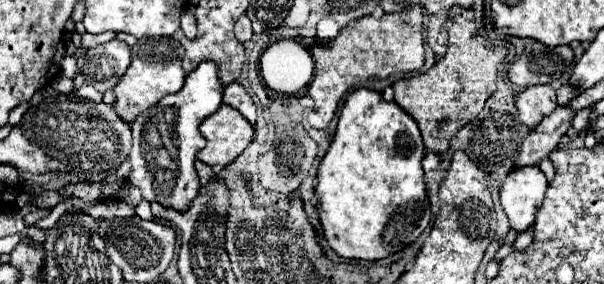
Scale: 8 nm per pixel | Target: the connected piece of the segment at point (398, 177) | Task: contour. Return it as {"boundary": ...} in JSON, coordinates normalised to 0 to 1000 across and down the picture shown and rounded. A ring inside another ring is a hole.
{"boundary":[[[584,320],[565,398],[551,504],[525,595],[525,743],[545,870],[571,912],[624,919],[677,870],[710,792],[714,736],[700,637],[700,489],[690,433],[624,320]]]}

